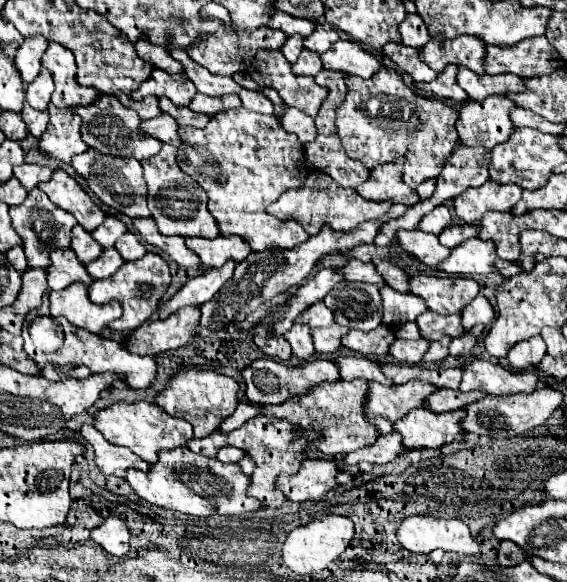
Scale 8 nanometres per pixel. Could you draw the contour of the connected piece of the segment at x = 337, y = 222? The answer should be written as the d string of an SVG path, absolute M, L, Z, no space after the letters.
M314 170L298 190L288 190L276 202L272 202L272 206L268 206L268 214L282 220L296 220L310 236L316 236L324 224L328 224L332 230L352 230L366 220L380 218L388 212L390 206L392 202L368 202L352 188L342 188L332 178L328 178L328 174L320 174L318 170Z

